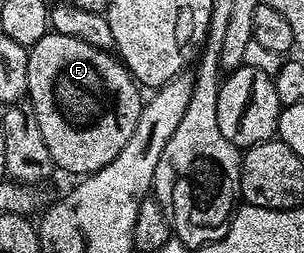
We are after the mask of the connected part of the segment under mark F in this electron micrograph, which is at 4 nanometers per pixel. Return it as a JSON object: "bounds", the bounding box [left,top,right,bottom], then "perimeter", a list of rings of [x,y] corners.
{"bounds":[27,31,142,175],"perimeter":[[[50,31],[39,43],[28,46],[28,51],[27,101],[39,123],[39,131],[43,131],[43,143],[47,143],[47,151],[51,151],[54,166],[76,175],[98,173],[123,151],[127,139],[131,139],[131,131],[135,131],[135,123],[139,123],[142,90],[128,67],[110,50],[91,47],[91,43],[83,43],[83,39]]]}

